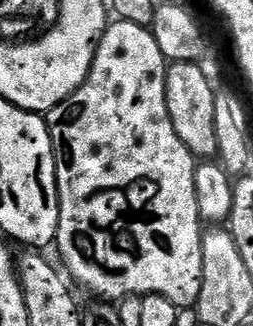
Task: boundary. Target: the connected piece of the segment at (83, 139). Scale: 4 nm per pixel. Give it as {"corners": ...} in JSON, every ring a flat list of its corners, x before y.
{"corners":[[113,20,106,26,105,34,97,45,97,55,91,64,91,72,85,83,67,101,49,111,47,121,49,135,53,141,53,155,57,161,57,195,59,196,59,228,55,250,61,253,61,258,65,261,64,269,68,277,74,283,77,281,79,285,94,290,101,297,98,299,124,300,147,294,158,294,171,300,171,304,179,308,193,308,197,305,203,284,203,244,201,243,203,223,199,212,199,200,195,200,195,172,198,163,193,153,187,148,187,144,179,140,175,132,175,124,171,124,165,91,166,73,167,59,159,48,152,29,139,24]]}

